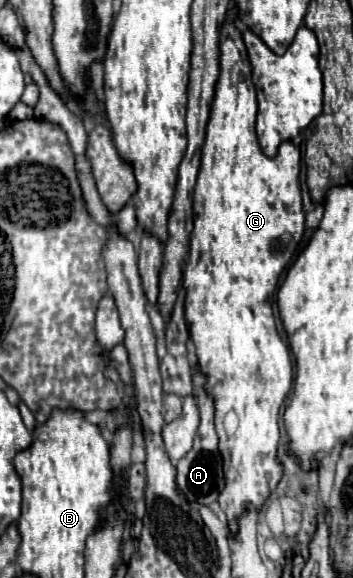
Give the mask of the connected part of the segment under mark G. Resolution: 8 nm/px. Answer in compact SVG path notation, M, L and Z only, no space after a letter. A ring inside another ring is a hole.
M228 16L226 24L222 26L222 42L220 42L220 78L216 84L216 94L214 94L214 104L210 110L210 124L206 128L206 142L202 146L202 166L200 166L200 174L196 180L196 188L194 188L194 230L190 236L190 258L188 264L184 268L184 278L182 284L186 288L186 304L184 304L184 318L188 322L188 332L194 344L194 352L196 352L196 360L198 360L198 368L200 372L206 376L206 394L214 400L214 408L216 408L216 416L214 416L214 424L216 424L216 432L218 432L218 450L222 456L222 470L224 470L224 490L218 498L218 504L222 508L222 512L228 518L228 530L232 536L238 534L238 520L242 518L242 512L246 512L246 508L254 508L256 512L260 512L260 508L264 506L264 502L268 500L268 496L274 492L274 488L278 486L278 482L282 480L282 472L284 466L278 462L278 446L280 446L280 430L278 430L278 410L286 398L286 394L290 391L292 386L292 362L290 362L290 350L288 344L281 338L274 322L274 314L272 314L272 298L274 292L278 288L278 280L280 274L284 272L284 268L292 262L292 256L304 236L304 210L302 210L302 194L300 194L300 169L301 169L301 150L294 145L292 141L286 141L280 148L278 154L274 158L268 158L262 154L260 146L258 146L257 135L255 131L255 123L258 112L258 103L256 98L256 90L250 78L252 70L250 70L250 62L246 58L246 50L244 50L244 42L240 32L234 28L232 24L232 16ZM234 412L238 424L234 428L226 426L226 416Z

